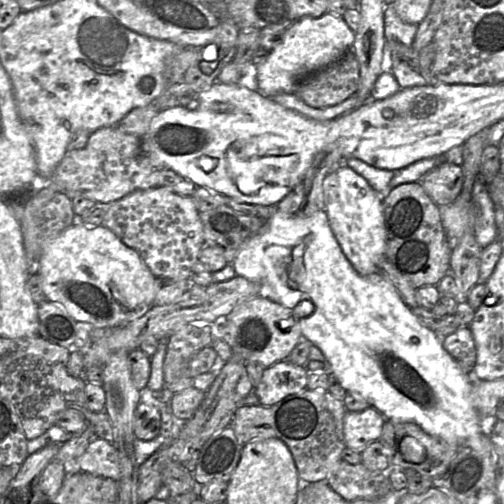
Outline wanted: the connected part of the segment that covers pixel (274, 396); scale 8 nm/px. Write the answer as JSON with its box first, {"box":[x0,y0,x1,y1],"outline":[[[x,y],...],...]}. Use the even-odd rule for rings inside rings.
{"box":[254,359,309,406],"outline":[[[288,359],[265,368],[260,383],[254,388],[259,404],[272,406],[308,386],[309,372]]]}

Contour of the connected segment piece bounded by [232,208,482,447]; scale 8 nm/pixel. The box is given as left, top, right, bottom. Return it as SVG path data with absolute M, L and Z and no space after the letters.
M276 208L273 209L272 216L266 221L265 227L244 243L232 265L236 275L262 285L259 295L266 296L291 309L293 314L295 313L295 317L296 314L298 315L302 337L321 349L331 366L331 372L337 377L341 386L347 393L357 394L368 401L371 407L379 411L385 419L399 423L415 423L427 434L460 447L469 437L482 432L481 418L473 405L468 375L462 371L458 362L443 348L442 338L418 322L412 314L411 308L403 302L393 286L385 281L378 272L363 276L354 269L338 244L324 210L319 210L311 216L304 217L298 213L287 214Z

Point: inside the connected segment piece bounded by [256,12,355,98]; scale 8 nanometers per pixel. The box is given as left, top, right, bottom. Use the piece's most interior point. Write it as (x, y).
(310, 44)

